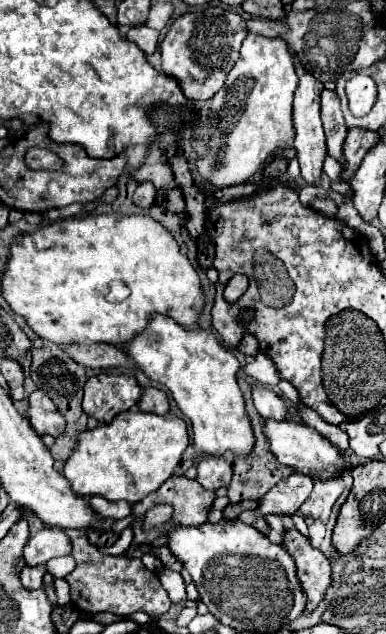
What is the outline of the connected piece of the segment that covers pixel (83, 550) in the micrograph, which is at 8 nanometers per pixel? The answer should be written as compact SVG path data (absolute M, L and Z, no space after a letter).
M64 530L72 540L72 556L76 568L66 576L70 584L72 604L84 614L110 612L116 616L130 616L134 612L146 612L160 618L170 608L168 592L162 588L156 572L150 572L142 560L130 560L126 556L106 556L94 544L90 544L86 532L82 530Z

